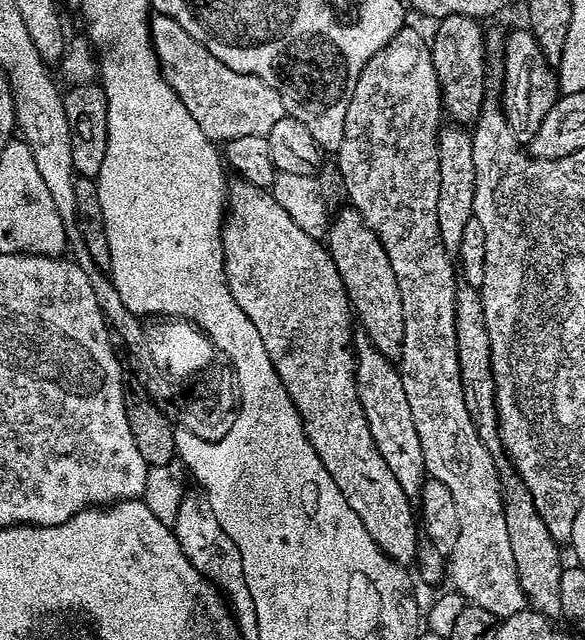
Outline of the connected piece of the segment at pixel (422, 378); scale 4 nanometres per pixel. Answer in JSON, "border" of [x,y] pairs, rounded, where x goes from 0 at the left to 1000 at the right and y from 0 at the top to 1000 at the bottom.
{"border":[[[689,42],[662,70],[636,92],[629,92],[626,103],[615,111],[615,123],[609,130],[609,142],[602,142],[602,161],[595,161],[595,180],[588,180],[588,214],[574,241],[574,256],[581,273],[591,288],[591,306],[597,319],[610,327],[619,344],[650,373],[656,392],[663,398],[663,411],[670,411],[670,423],[677,423],[677,442],[684,448],[684,473],[691,473],[691,542],[687,556],[679,559],[680,584],[691,598],[691,617],[697,617],[697,636],[704,636],[704,655],[711,661],[711,680],[718,680],[718,700],[725,703],[725,723],[730,741],[737,747],[752,750],[773,767],[774,784],[785,806],[785,841],[778,855],[766,864],[766,908],[788,933],[797,934],[802,944],[827,948],[827,955],[841,955],[848,967],[882,961],[882,955],[901,950],[896,917],[889,917],[889,905],[882,898],[882,873],[875,873],[875,855],[868,848],[868,817],[865,816],[865,791],[858,780],[858,747],[851,742],[853,722],[838,709],[834,698],[821,686],[810,658],[800,642],[800,630],[793,620],[790,586],[786,583],[786,561],[783,559],[783,531],[779,530],[779,455],[785,441],[779,436],[779,414],[771,397],[764,395],[759,380],[752,373],[752,348],[745,348],[745,311],[752,311],[752,255],[749,253],[749,205],[752,191],[759,183],[756,169],[756,139],[749,133],[745,105],[738,98],[735,72],[730,59],[721,59],[703,42]]]}

